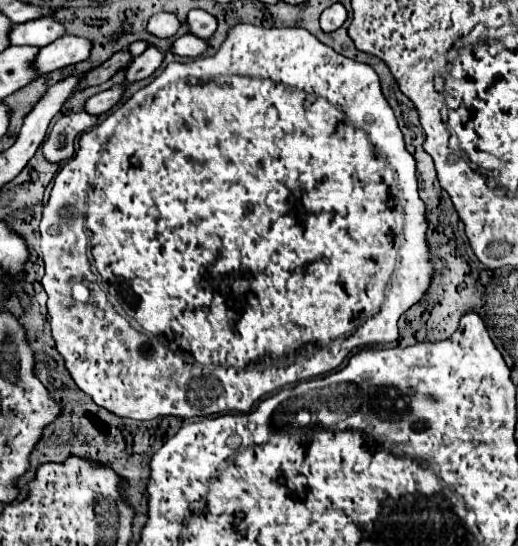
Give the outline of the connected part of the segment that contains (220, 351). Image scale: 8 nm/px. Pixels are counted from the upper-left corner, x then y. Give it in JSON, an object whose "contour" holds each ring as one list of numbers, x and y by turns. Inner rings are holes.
{"contour":[[237,24,233,30,229,30,227,40,215,56,171,62,163,74,127,98,125,104,111,112,101,124,93,126,89,132,83,132,79,140,79,152,57,172,49,202,45,204,41,218,41,252,47,268,43,276,43,288,49,296,47,308,51,316,53,340,59,354,65,358,65,368,75,384,85,394,89,394,95,404,117,416,151,420,169,414,193,418,223,410,249,412,251,406,265,394,335,370,355,348,391,344,397,340,399,316,419,302,421,294,431,282,433,266,429,260,425,230,427,220,425,206,418,194,416,161,405,148,403,132,399,130,397,118,381,92,379,76,375,70,369,64,355,62,325,46,305,28,261,28,251,24],[85,190,89,190,87,222],[89,240,95,266,101,276,101,288,105,290,109,302,115,306,101,302,105,304,103,320,93,314,91,306,73,300,71,286,77,280,71,280,69,270,51,270,57,266,89,266],[123,316,137,320,145,332,135,330],[149,332,157,334,161,340,165,338,173,350,163,346,163,342,157,342,157,338,149,338]]}

